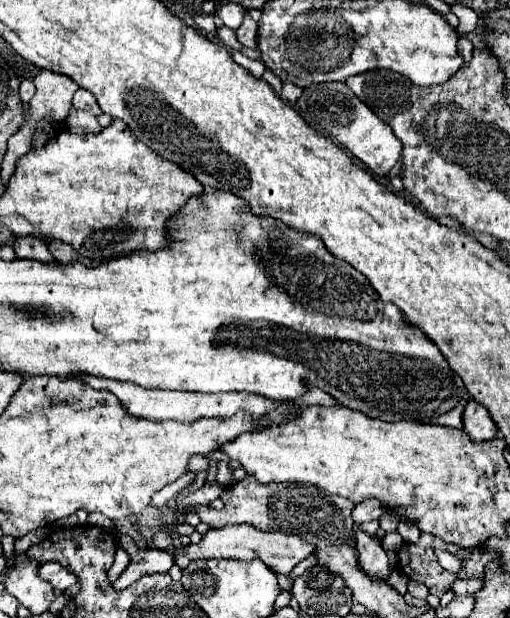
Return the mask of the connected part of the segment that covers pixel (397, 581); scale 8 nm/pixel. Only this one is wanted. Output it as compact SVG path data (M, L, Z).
M394 570L392 574L390 574L390 578L388 578L388 584L392 584L398 592L406 592L406 584L408 584L408 576L406 574L402 574L400 570Z

